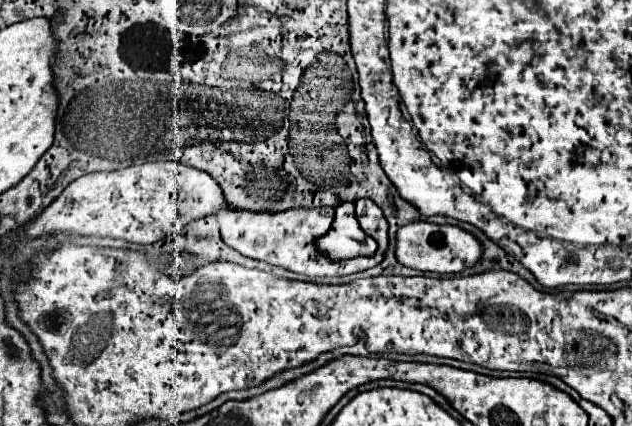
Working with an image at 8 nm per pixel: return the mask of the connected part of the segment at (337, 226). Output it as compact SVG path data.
M343 202L335 208L335 224L319 240L319 248L329 254L333 260L353 258L353 256L371 256L377 246L373 238L367 238L355 220L355 208L351 202Z

